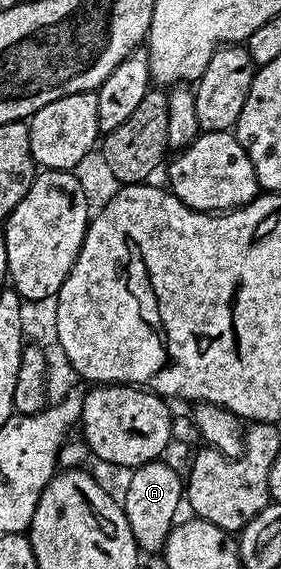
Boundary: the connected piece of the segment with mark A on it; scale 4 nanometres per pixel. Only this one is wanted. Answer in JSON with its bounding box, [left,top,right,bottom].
[122,460,184,553]

